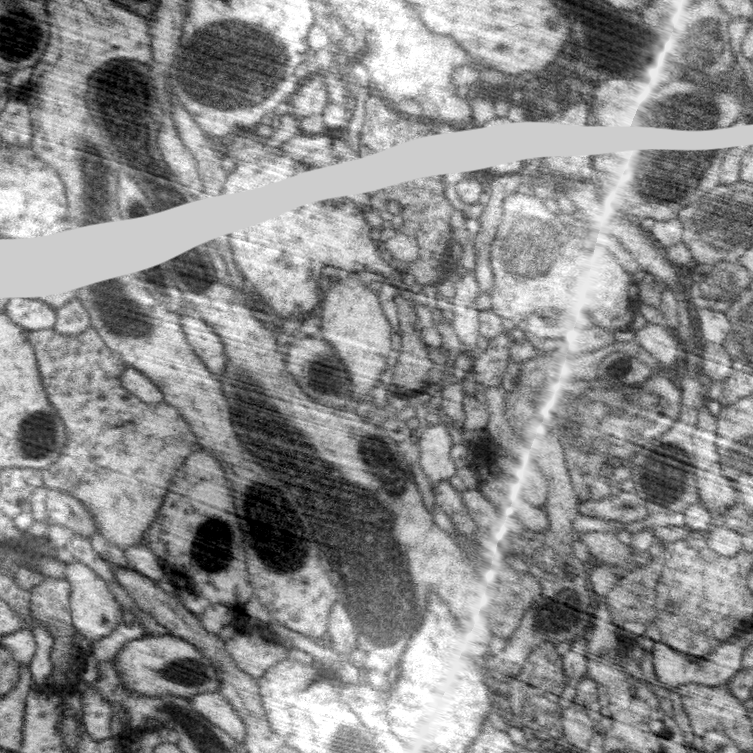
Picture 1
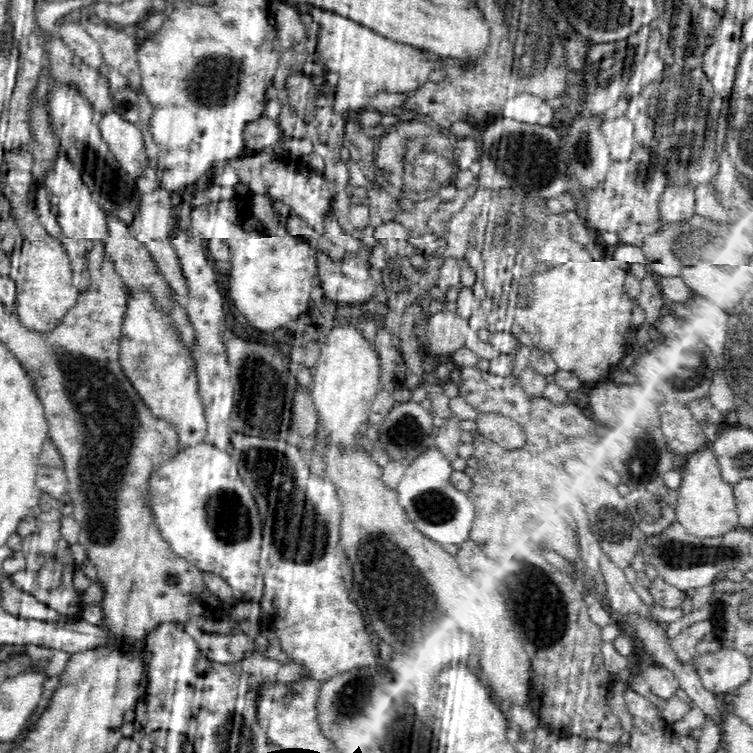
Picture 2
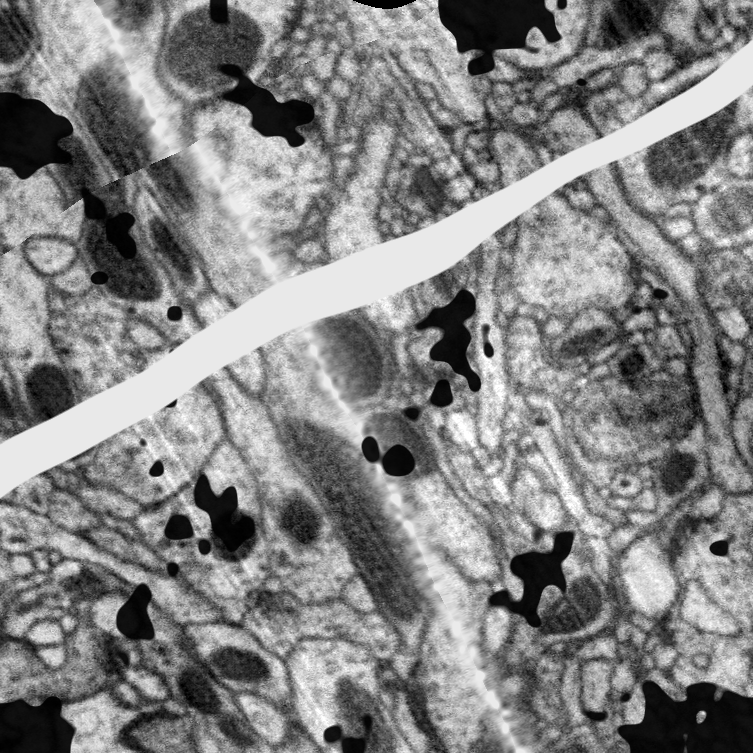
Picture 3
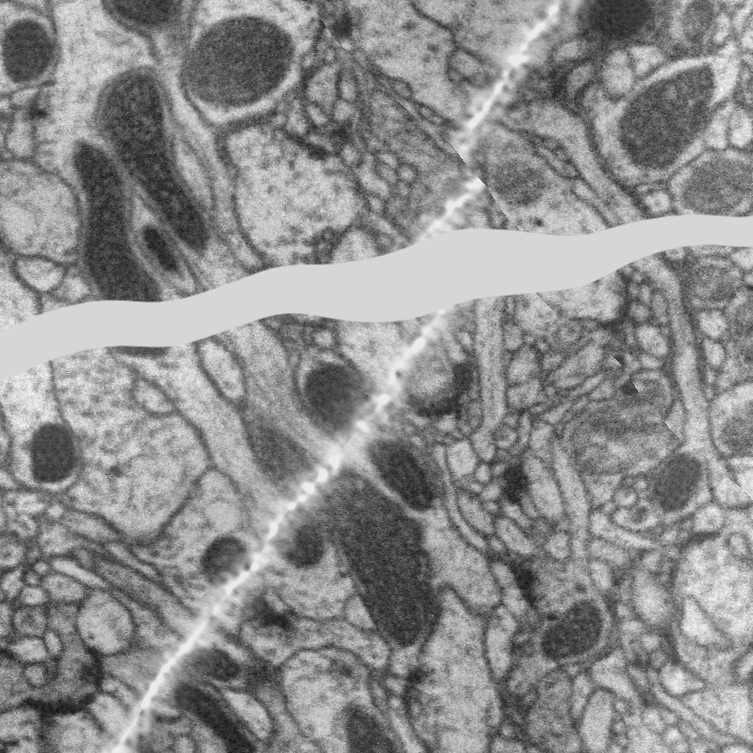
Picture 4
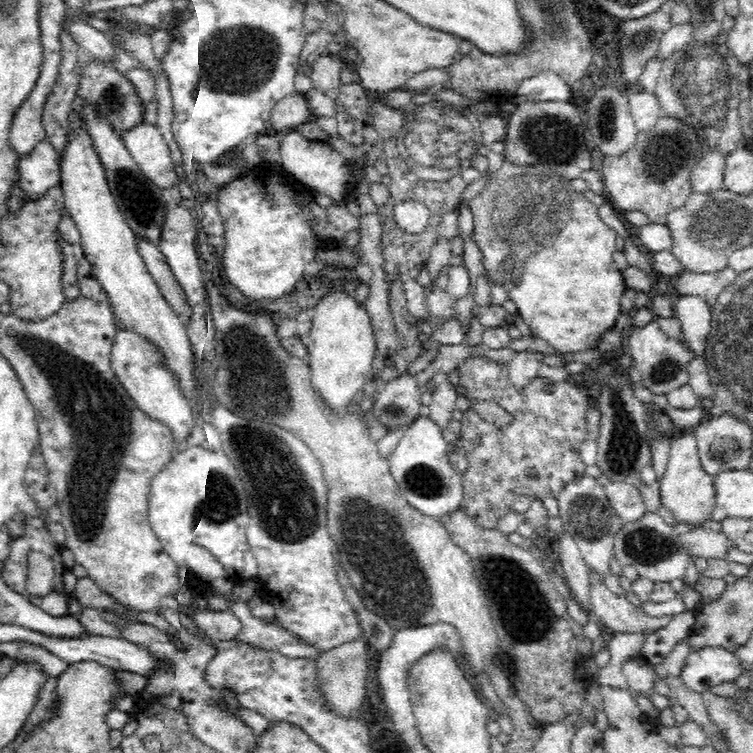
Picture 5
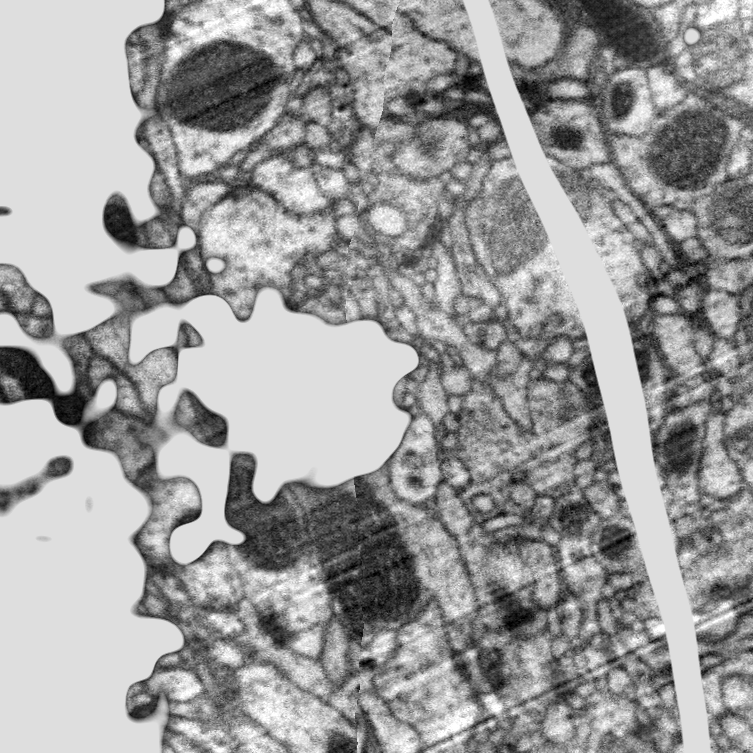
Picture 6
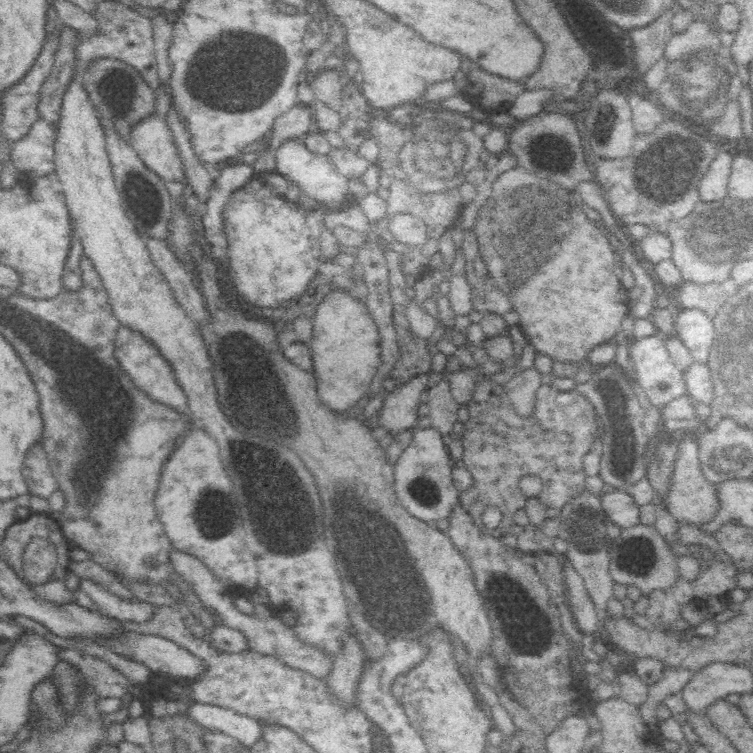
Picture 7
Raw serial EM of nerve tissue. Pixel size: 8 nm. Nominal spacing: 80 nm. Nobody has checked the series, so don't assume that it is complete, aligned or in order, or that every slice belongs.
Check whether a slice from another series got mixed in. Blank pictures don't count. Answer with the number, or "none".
none

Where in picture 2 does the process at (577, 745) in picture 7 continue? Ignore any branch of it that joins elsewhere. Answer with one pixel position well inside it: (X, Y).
(567, 752)

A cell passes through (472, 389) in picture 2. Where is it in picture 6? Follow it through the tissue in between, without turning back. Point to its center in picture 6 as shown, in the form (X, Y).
(492, 445)

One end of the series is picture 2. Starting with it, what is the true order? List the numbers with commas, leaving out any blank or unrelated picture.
2, 5, 7, 6, 1, 4, 3

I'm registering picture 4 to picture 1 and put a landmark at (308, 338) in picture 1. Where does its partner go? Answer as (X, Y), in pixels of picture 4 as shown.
(319, 358)

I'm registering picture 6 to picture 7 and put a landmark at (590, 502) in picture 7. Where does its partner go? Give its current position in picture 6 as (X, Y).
(577, 494)

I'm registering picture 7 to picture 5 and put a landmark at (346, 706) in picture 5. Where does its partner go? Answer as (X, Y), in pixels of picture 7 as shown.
(345, 719)

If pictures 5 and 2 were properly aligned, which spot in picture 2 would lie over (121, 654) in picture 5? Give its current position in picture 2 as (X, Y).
(133, 650)

